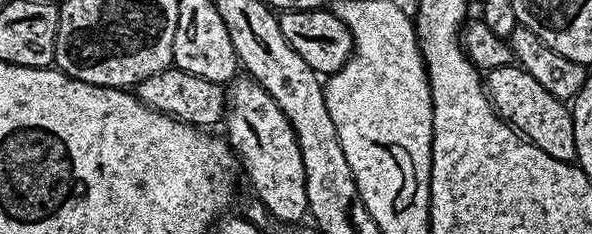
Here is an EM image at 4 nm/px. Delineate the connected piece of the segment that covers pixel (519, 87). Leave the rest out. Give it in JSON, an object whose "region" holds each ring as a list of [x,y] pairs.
{"region":[[[516,63],[488,70],[483,84],[498,117],[509,122],[522,137],[535,143],[539,151],[547,151],[551,159],[576,162],[573,114],[566,102],[555,99],[555,95],[551,95],[547,87],[540,85],[533,76],[527,75],[527,71]]]}

